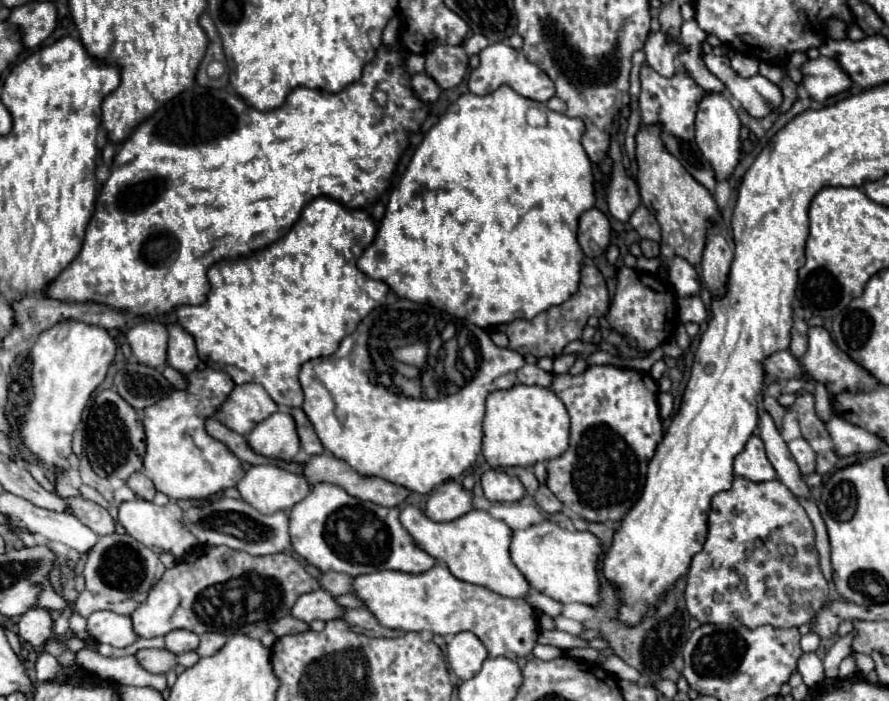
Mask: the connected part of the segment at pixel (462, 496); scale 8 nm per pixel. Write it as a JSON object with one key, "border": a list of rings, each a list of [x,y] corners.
{"border":[[[456,481],[442,483],[428,495],[424,515],[432,521],[454,521],[472,509],[470,491]]]}

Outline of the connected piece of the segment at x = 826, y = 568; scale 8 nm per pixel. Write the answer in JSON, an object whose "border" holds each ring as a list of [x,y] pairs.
{"border":[[[800,499],[802,501],[802,507],[808,511],[808,517],[810,521],[814,523],[814,531],[816,531],[816,547],[818,547],[818,553],[820,553],[820,567],[822,567],[822,573],[828,581],[832,581],[832,563],[830,563],[830,543],[828,543],[828,533],[826,533],[826,525],[818,513],[818,507],[816,503],[812,503],[810,499]]]}

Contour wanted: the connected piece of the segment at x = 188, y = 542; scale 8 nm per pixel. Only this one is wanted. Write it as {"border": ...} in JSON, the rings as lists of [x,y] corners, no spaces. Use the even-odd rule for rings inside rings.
{"border":[[[144,499],[126,501],[118,509],[118,519],[124,525],[128,535],[132,535],[134,539],[138,539],[142,545],[150,547],[156,553],[170,553],[180,559],[198,545],[198,539],[194,539],[194,535],[190,535],[190,531],[186,531],[186,527],[182,527],[182,509],[178,507],[176,501],[170,501],[164,507],[158,507]]]}

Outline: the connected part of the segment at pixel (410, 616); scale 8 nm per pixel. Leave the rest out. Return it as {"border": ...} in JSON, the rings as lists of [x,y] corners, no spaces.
{"border":[[[436,563],[432,569],[418,575],[404,571],[376,571],[370,575],[360,575],[354,579],[354,595],[364,601],[364,605],[378,617],[384,627],[398,631],[432,631],[434,635],[456,635],[470,631],[486,645],[492,657],[530,657],[538,641],[536,611],[530,607],[530,603],[526,603],[526,599],[508,599],[486,587],[460,581],[444,563]]]}

